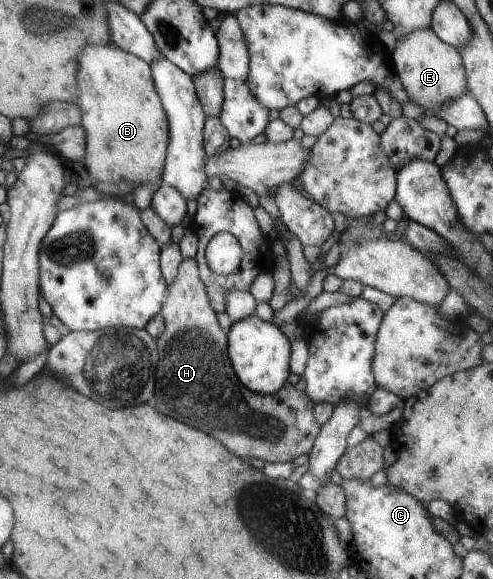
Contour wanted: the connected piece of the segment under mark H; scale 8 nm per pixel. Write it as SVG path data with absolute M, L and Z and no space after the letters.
M184 259L180 263L175 280L167 288L165 301L160 314L165 320L165 329L164 332L156 338L159 359L155 368L156 394L154 394L154 396L156 396L156 410L158 410L160 414L170 416L170 418L174 418L174 420L180 420L180 422L184 422L184 424L190 424L190 426L194 426L194 428L200 428L202 432L208 432L210 436L214 436L216 440L220 440L232 454L236 454L236 456L240 456L240 458L258 458L258 460L265 460L267 463L287 463L293 462L293 460L298 458L301 454L309 454L313 449L315 438L321 429L313 413L313 400L307 395L306 391L298 390L295 385L288 382L284 383L284 386L281 386L275 393L265 395L252 392L239 381L239 378L233 371L233 366L227 353L227 331L220 326L219 320L217 319L217 312L212 310L206 287L199 277L199 266L196 259Z

